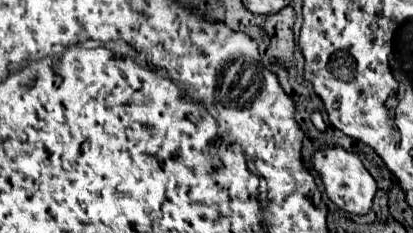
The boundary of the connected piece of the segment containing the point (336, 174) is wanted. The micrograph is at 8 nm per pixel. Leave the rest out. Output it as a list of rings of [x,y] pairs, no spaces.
[[[324,148],[322,152],[314,154],[314,168],[320,172],[326,194],[336,206],[340,206],[342,210],[348,210],[356,216],[364,216],[370,210],[374,194],[376,194],[376,180],[364,168],[364,164],[360,162],[358,156],[354,156],[342,148]]]

